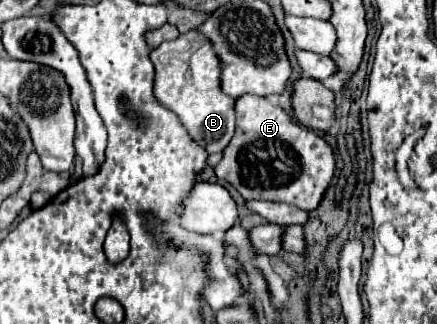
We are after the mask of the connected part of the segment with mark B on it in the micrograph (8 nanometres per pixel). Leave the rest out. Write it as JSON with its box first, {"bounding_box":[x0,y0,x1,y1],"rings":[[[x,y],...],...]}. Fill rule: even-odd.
{"bounding_box":[150,32,234,154],"rings":[[[196,32],[180,34],[180,38],[176,38],[172,42],[162,42],[158,48],[152,48],[150,60],[152,60],[154,70],[156,70],[156,74],[154,74],[154,98],[158,100],[158,104],[162,104],[170,112],[174,112],[180,118],[182,126],[188,130],[190,138],[196,144],[200,144],[208,154],[222,152],[234,134],[234,110],[232,110],[234,98],[228,98],[220,90],[220,78],[218,78],[220,66],[218,66],[218,58],[216,58],[210,42],[208,42],[208,38],[204,38]]]}

